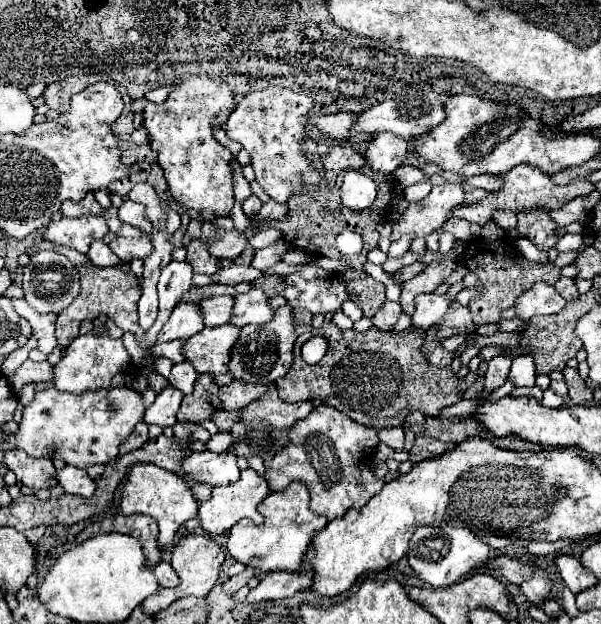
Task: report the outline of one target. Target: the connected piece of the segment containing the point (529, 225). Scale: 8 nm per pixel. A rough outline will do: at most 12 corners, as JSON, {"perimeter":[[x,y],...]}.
{"perimeter":[[545,210],[517,214],[519,236],[549,252],[563,230]]}

